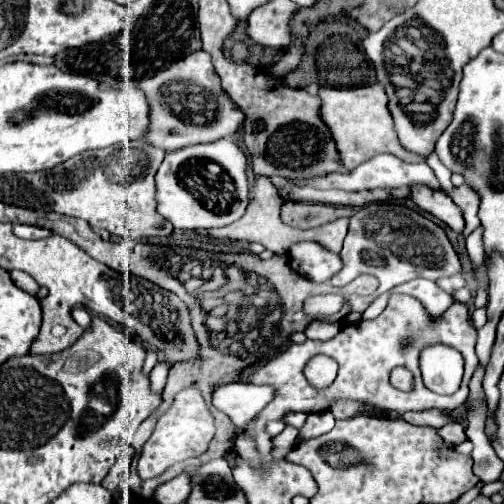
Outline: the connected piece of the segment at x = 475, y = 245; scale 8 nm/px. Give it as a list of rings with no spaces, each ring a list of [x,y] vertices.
[[[478,226],[472,234],[466,238],[466,250],[470,260],[478,266],[484,262],[484,242],[482,242],[482,226]]]

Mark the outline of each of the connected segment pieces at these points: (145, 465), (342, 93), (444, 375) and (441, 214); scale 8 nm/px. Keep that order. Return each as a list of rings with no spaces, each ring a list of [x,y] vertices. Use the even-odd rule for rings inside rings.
[[[186,388],[176,396],[176,406],[172,406],[166,414],[160,416],[156,424],[156,432],[151,435],[144,445],[144,453],[138,460],[137,471],[142,480],[156,478],[162,472],[166,472],[170,466],[188,460],[192,456],[200,456],[204,450],[208,450],[210,440],[214,438],[214,422],[212,414],[196,388]]]
[[[380,84],[364,88],[322,87],[320,98],[322,98],[320,114],[330,128],[338,152],[342,156],[342,164],[348,170],[354,170],[356,166],[384,152],[390,152],[404,162],[424,162],[424,158],[418,158],[418,154],[412,154],[410,150],[404,150],[404,146],[400,146],[392,114],[388,110],[388,96],[384,94],[384,88]]]
[[[434,344],[422,350],[420,370],[424,384],[438,394],[454,394],[462,380],[462,354],[450,346]]]
[[[412,186],[412,196],[410,196],[422,210],[434,214],[442,222],[446,222],[454,232],[464,230],[464,216],[460,214],[460,208],[448,198],[448,194],[440,190],[432,190],[428,186]]]

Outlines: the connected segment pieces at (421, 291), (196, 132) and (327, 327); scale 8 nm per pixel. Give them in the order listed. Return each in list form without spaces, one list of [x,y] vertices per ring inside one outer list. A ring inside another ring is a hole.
[[[416,278],[406,284],[400,284],[392,292],[402,292],[408,296],[414,296],[416,300],[420,300],[424,304],[424,308],[428,310],[428,314],[432,314],[432,318],[440,318],[444,314],[444,310],[448,310],[448,306],[452,306],[452,302],[454,302],[454,298],[450,294],[446,294],[436,282],[424,280],[424,278]]]
[[[204,50],[176,60],[170,68],[152,78],[142,78],[138,86],[144,90],[150,104],[150,130],[144,138],[148,144],[162,150],[170,152],[192,144],[214,142],[234,136],[240,126],[244,126],[244,112],[220,86],[220,76],[210,62],[210,54]]]
[[[312,322],[308,328],[306,328],[306,336],[312,338],[312,340],[328,340],[328,338],[334,338],[336,334],[340,332],[340,324],[334,322],[334,324],[328,324],[328,322]]]

